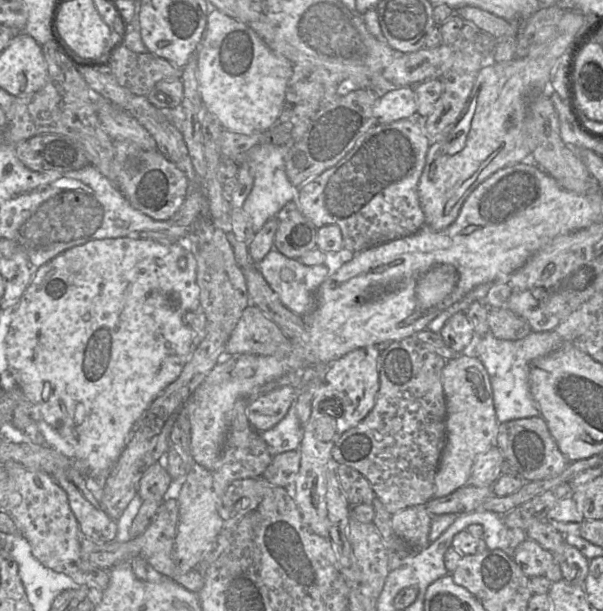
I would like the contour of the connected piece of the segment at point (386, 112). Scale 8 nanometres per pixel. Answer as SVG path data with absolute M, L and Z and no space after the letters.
M396 87L379 95L373 108L377 123L391 123L417 115L417 96L413 87Z

